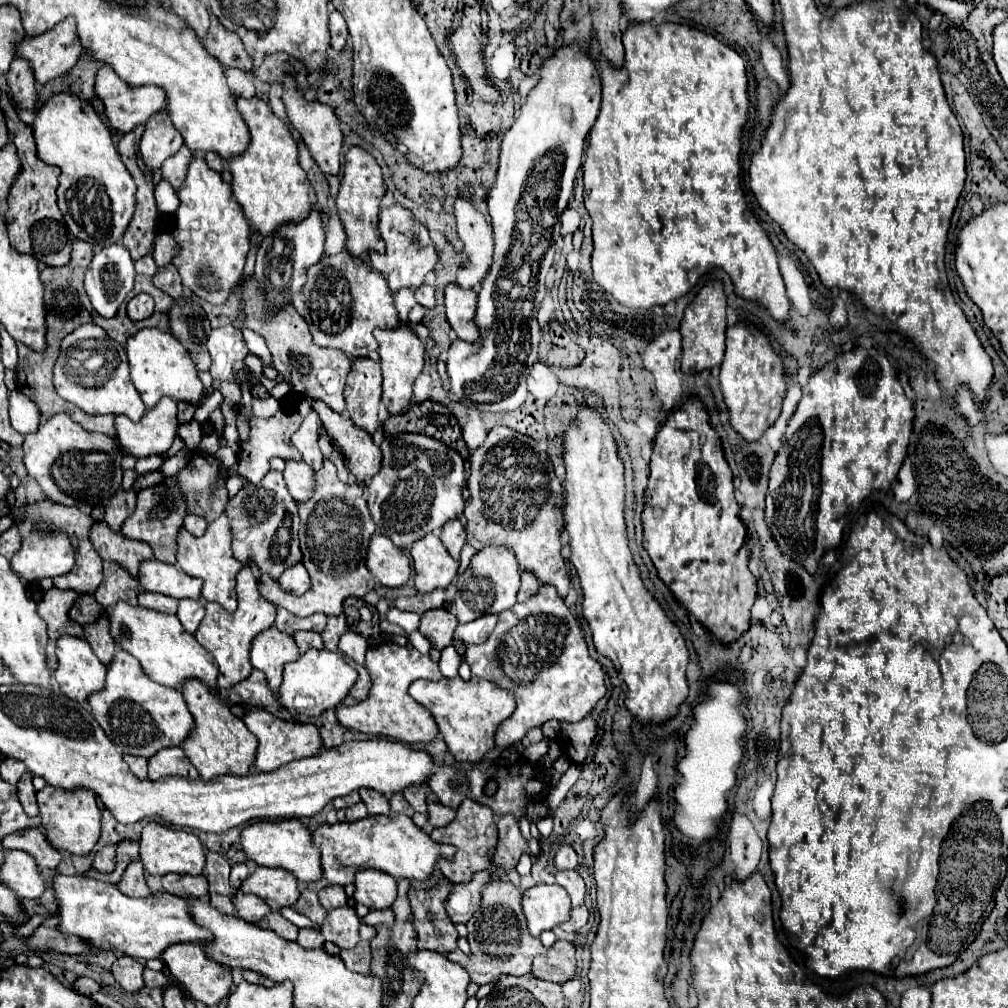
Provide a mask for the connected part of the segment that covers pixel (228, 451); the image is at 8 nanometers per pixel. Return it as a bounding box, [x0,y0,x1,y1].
[214,444,237,467]

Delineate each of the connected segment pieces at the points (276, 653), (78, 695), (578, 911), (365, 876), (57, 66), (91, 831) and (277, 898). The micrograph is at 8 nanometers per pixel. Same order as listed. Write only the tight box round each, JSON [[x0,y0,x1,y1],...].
[[250,628,298,692],[54,636,106,702],[560,906,588,932],[354,868,398,910],[16,18,84,84],[36,786,100,856],[240,866,300,910]]

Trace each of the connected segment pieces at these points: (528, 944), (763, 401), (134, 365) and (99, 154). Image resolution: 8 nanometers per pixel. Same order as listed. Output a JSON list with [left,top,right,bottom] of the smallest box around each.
[[448,882,544,984],[720,322,786,442],[126,328,204,408],[32,94,136,248]]

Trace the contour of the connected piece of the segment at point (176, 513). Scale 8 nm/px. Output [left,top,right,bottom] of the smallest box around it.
[120,484,186,564]

